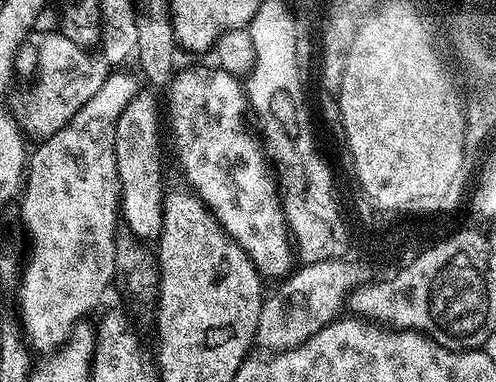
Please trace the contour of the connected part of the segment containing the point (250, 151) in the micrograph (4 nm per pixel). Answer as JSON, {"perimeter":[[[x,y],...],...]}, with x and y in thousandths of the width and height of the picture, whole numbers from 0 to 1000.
{"perimeter":[[[403,168],[397,178],[365,175],[355,196],[347,202],[347,215],[335,233],[335,249],[339,249],[341,257],[339,288],[347,298],[347,335],[355,351],[355,387],[363,395],[363,429],[379,455],[379,463],[375,463],[377,474],[393,500],[401,503],[403,516],[407,516],[411,531],[425,545],[427,558],[435,565],[438,576],[442,576],[444,589],[492,647],[492,657],[498,660],[502,675],[514,686],[516,699],[524,704],[526,715],[530,715],[534,725],[571,725],[575,715],[583,709],[581,688],[587,686],[589,670],[593,681],[593,649],[585,636],[585,599],[573,579],[573,558],[567,550],[565,518],[558,510],[558,484],[544,469],[544,435],[536,421],[534,398],[528,390],[526,374],[518,366],[518,359],[514,353],[508,359],[492,330],[492,288],[496,298],[494,228],[474,196],[468,196],[458,183],[438,173],[417,178],[415,170]]]}

